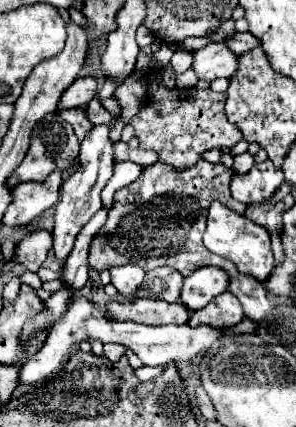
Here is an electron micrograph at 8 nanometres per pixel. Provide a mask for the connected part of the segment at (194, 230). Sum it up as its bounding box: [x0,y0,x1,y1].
[89,160,275,320]

